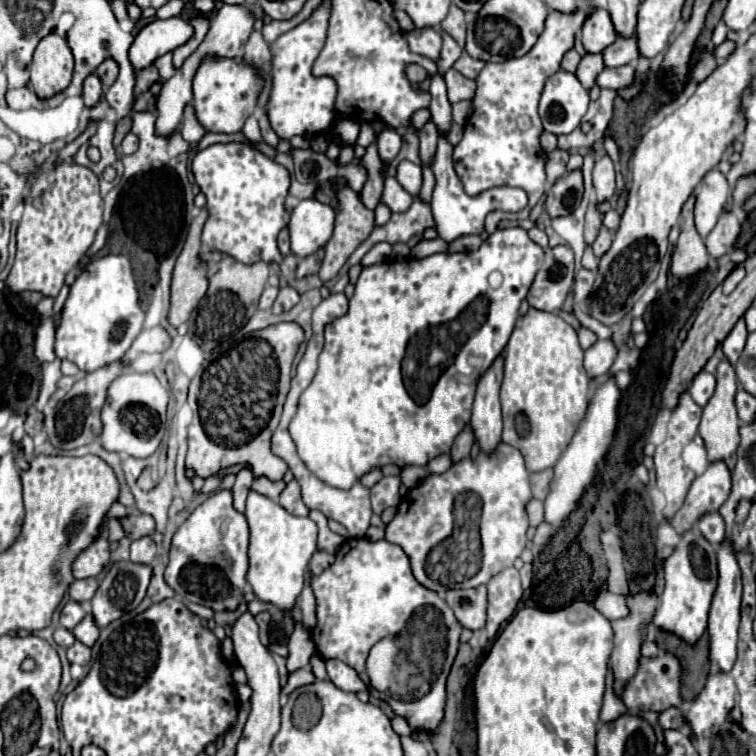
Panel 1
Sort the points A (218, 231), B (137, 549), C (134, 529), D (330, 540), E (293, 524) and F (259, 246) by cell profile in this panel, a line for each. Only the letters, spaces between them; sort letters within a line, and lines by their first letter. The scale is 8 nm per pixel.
A F
B
C
D
E

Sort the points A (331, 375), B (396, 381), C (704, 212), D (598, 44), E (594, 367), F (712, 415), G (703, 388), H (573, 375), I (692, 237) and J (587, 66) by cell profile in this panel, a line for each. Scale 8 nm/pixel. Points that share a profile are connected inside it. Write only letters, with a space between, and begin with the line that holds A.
A B
C
D
E
F
G
H
I
J

